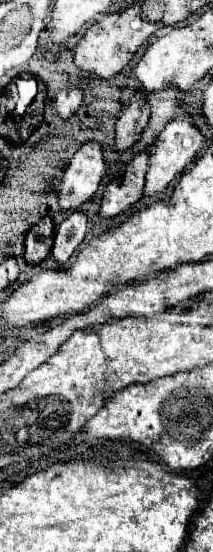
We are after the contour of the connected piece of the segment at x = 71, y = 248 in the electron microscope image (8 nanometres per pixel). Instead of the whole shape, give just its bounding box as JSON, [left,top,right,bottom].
[51,212,87,264]

